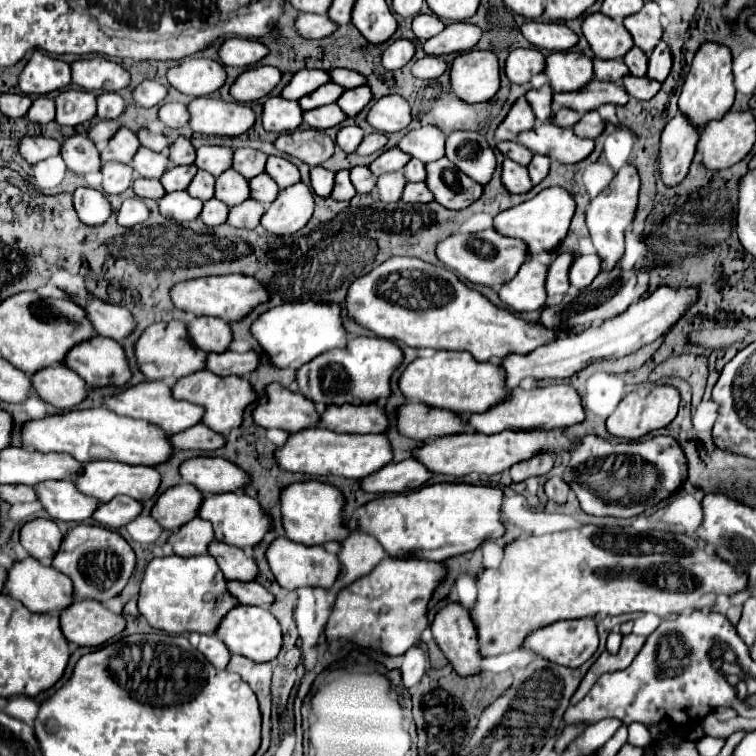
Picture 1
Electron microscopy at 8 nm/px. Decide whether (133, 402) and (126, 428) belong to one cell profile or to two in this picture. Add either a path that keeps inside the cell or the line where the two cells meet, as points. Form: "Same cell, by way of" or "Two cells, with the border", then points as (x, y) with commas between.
Two cells, with the border (102, 406), (105, 406), (109, 411), (113, 411), (117, 415), (147, 421), (147, 423), (156, 425), (168, 434)

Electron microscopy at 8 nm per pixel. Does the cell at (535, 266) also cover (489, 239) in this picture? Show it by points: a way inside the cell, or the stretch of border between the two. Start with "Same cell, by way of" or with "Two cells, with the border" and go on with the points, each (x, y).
Two cells, with the border (500, 286), (502, 284), (505, 284), (507, 281), (510, 281), (517, 274), (517, 271), (519, 271), (521, 265), (524, 264), (524, 262), (529, 257)

